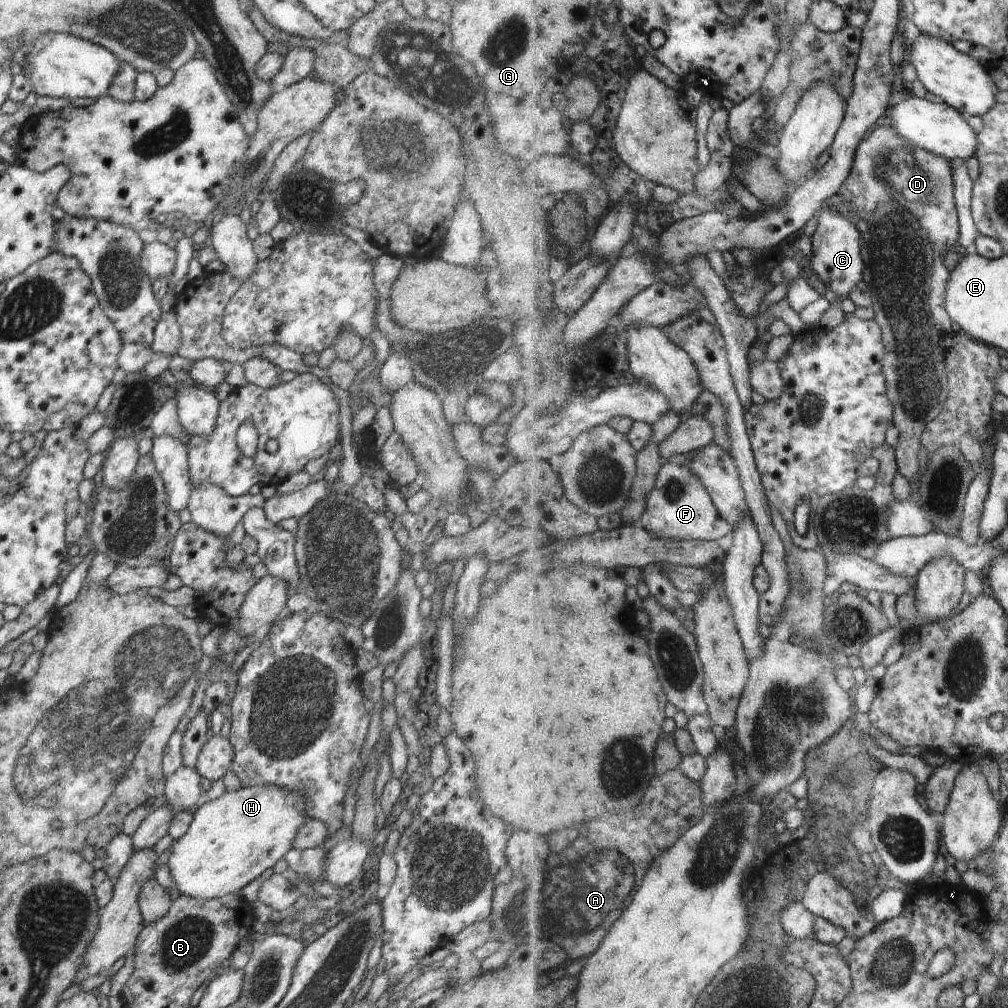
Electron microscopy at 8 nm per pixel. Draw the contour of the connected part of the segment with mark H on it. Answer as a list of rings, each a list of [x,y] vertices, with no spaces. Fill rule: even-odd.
[[[261,784],[251,787],[240,787],[235,791],[224,791],[222,796],[215,798],[214,800],[204,802],[193,810],[193,819],[189,824],[187,833],[182,836],[181,839],[174,841],[172,844],[172,854],[168,860],[167,865],[170,869],[170,874],[175,882],[175,888],[177,888],[182,895],[186,895],[197,899],[217,899],[218,897],[235,893],[238,894],[241,888],[244,888],[249,882],[252,882],[255,878],[258,878],[263,872],[266,872],[268,868],[272,868],[280,858],[284,858],[284,855],[293,848],[294,839],[298,834],[299,828],[308,820],[305,811],[305,802],[303,798],[297,792],[285,791],[282,787],[273,784]]]

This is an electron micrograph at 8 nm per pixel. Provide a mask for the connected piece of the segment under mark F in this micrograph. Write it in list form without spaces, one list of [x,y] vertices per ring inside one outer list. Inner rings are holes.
[[[665,462],[662,465],[641,525],[659,539],[717,541],[728,536],[731,530],[735,532],[735,527],[718,510],[709,488],[691,463]]]

